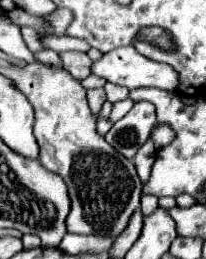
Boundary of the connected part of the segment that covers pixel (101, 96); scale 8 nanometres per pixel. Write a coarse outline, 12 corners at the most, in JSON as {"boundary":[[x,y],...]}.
{"boundary":[[89,89],[87,99],[93,117],[99,111],[105,103],[103,89]]}

